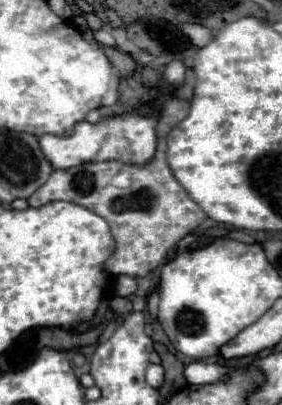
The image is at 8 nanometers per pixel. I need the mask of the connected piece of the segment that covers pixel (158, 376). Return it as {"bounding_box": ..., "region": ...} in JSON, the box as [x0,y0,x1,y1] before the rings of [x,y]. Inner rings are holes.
{"bounding_box":[146,364,164,388],"region":[[[150,364],[146,370],[146,382],[154,388],[160,388],[164,384],[164,368],[160,364]]]}

